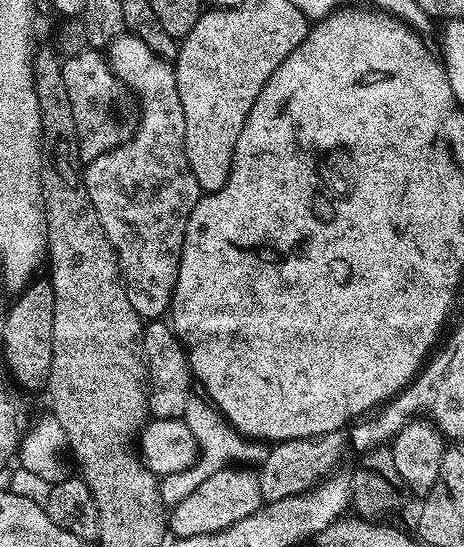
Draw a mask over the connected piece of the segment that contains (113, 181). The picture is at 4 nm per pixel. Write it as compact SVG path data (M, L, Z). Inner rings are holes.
M127 33L119 35L107 48L106 58L112 65L112 71L138 96L142 110L138 119L142 123L123 147L97 154L96 160L83 168L82 182L97 210L102 229L116 251L120 276L134 313L144 321L156 321L167 316L172 306L186 225L190 221L190 213L194 213L194 205L198 205L202 198L202 192L186 161L186 113L182 113L182 97L178 97L178 81L173 64L150 53L150 49L146 49L138 37Z

